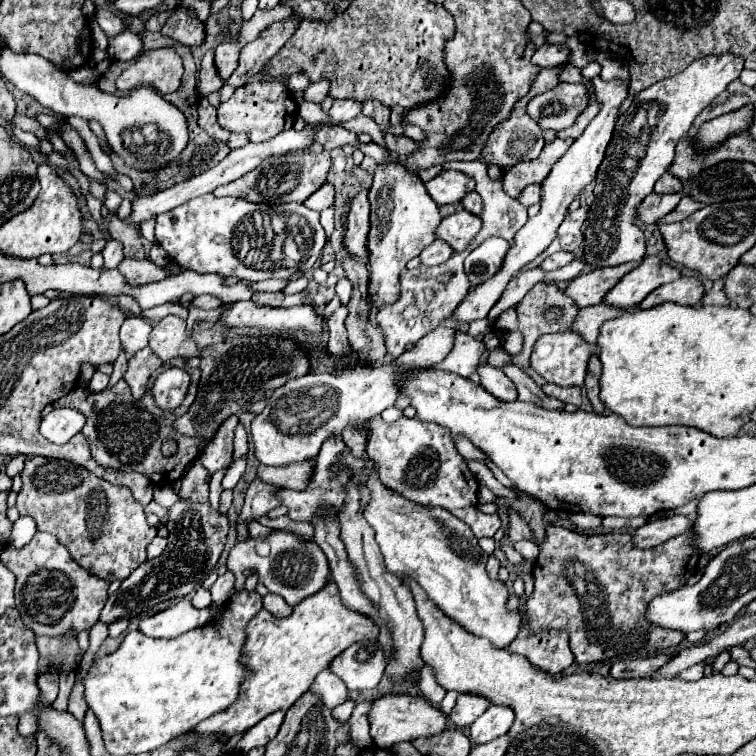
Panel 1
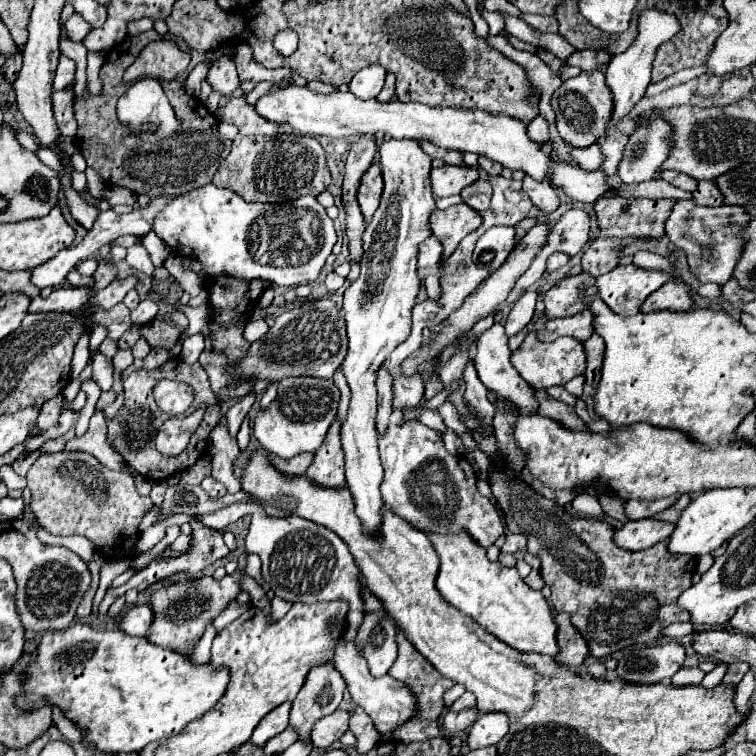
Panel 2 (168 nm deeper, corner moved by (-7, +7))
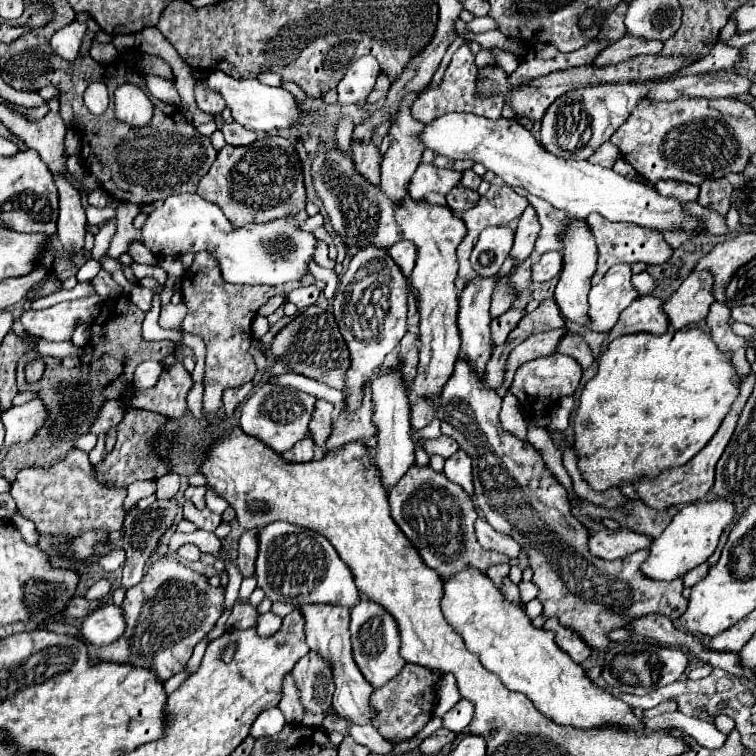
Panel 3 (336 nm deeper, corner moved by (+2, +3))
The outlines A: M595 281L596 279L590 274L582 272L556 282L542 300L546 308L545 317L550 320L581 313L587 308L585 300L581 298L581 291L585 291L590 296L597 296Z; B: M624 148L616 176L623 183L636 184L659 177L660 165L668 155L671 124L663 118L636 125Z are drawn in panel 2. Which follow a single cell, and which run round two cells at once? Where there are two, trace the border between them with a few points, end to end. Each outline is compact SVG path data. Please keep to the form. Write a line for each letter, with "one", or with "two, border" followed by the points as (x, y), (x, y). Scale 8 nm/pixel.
A: one
B: one

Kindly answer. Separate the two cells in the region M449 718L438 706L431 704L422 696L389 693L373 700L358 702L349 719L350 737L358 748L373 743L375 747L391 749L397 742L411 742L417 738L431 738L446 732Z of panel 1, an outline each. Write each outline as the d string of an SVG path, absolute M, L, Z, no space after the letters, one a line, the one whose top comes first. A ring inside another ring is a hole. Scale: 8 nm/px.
M389 693L373 701L369 713L370 734L375 747L391 749L397 742L411 742L417 738L431 738L446 732L449 718L438 706L422 696Z
M373 700L358 702L349 719L351 727L350 737L358 748L364 748L373 743L370 734L369 713L373 706Z

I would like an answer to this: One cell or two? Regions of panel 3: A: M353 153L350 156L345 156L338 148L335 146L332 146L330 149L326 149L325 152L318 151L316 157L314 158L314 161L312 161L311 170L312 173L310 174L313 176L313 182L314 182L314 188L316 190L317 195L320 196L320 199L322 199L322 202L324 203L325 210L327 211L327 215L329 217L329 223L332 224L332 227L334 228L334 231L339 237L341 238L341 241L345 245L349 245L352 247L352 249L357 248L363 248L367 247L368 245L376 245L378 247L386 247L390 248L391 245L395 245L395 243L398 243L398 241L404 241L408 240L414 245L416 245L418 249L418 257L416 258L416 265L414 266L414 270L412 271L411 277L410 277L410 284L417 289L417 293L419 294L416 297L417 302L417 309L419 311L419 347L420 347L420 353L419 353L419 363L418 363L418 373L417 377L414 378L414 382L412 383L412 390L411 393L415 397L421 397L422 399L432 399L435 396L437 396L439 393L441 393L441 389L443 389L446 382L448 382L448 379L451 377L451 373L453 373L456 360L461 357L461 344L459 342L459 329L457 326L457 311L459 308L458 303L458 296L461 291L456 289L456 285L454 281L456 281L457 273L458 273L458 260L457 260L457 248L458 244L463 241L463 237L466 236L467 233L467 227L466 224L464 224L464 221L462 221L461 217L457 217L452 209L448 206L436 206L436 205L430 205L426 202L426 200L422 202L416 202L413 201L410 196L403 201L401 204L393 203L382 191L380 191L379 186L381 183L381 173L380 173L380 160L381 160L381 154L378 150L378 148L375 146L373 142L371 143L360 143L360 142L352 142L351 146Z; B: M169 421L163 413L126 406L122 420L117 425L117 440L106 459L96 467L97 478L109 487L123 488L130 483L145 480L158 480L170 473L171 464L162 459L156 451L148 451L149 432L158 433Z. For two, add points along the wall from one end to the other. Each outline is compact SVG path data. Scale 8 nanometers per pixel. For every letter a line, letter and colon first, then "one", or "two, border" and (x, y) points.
A: two, border (352, 155), (354, 169), (368, 183), (378, 186)
B: one

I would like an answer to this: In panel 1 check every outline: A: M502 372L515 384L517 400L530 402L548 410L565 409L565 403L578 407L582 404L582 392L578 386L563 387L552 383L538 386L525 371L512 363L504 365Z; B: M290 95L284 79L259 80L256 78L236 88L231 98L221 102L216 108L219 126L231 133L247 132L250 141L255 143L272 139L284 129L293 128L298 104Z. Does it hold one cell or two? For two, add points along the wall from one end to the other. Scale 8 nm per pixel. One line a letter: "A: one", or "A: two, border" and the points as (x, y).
A: two, border (540, 386), (547, 395), (556, 397), (564, 403)
B: one

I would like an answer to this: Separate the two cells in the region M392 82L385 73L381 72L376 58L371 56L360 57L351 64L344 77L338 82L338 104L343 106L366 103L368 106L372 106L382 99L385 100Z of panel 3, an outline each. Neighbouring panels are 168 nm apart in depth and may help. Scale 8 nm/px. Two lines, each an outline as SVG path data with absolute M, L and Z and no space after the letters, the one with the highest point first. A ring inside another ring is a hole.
M365 56L354 61L338 82L338 104L343 106L365 103L380 73L378 60L374 57Z
M381 72L378 74L376 84L374 84L374 88L371 89L370 95L368 95L365 103L368 106L372 106L382 99L385 100L385 97L388 95L390 87L392 86L392 82L393 81L391 81L385 73Z

